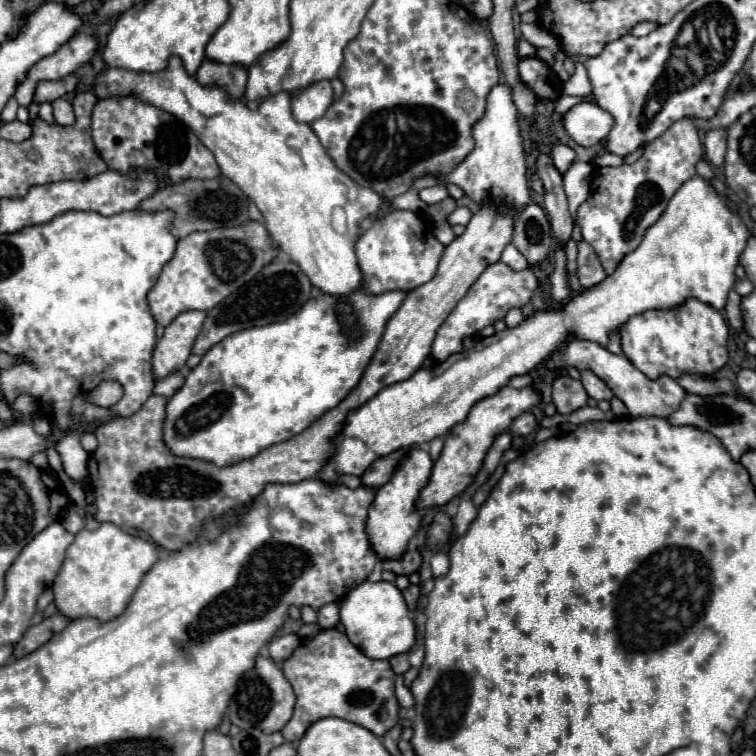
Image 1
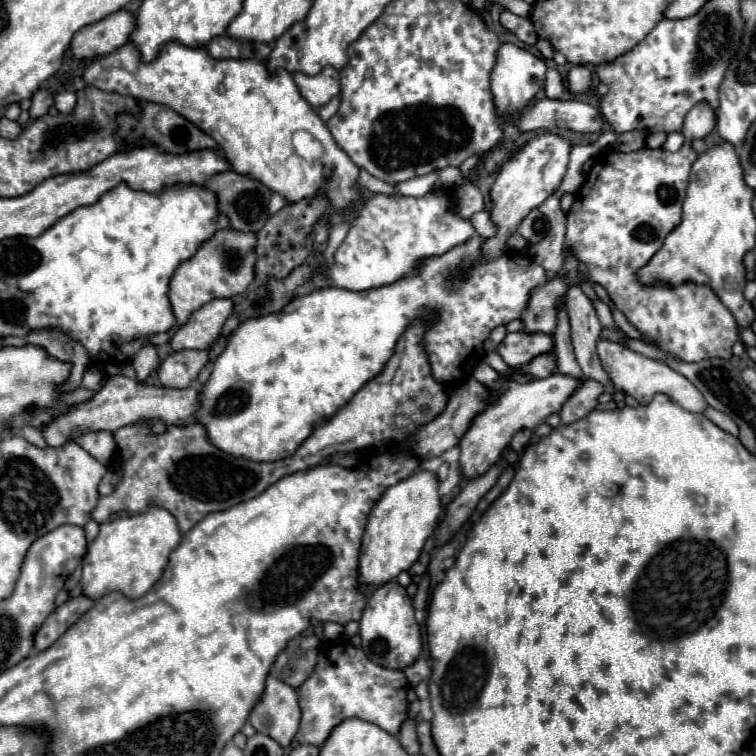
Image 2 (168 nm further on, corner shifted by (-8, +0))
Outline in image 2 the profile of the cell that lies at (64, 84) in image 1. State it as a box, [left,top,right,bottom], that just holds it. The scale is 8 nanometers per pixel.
[30,89,54,117]

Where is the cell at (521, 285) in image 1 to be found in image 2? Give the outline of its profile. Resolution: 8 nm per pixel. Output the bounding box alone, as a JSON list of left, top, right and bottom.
[194,235,546,461]

